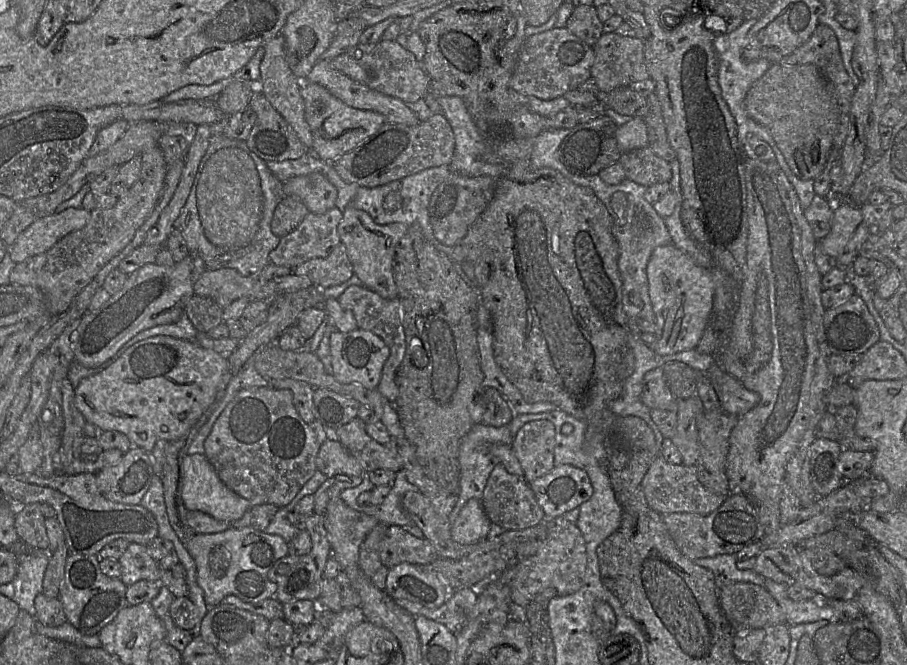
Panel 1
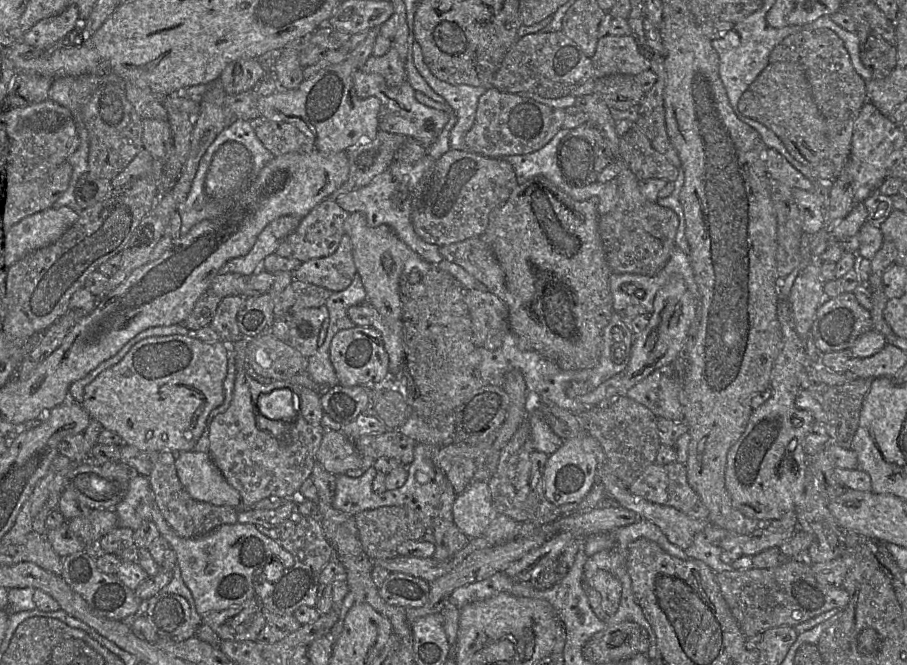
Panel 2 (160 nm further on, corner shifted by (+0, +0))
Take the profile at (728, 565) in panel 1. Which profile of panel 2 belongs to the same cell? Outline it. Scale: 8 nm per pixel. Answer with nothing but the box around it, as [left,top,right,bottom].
[684,524,734,574]

